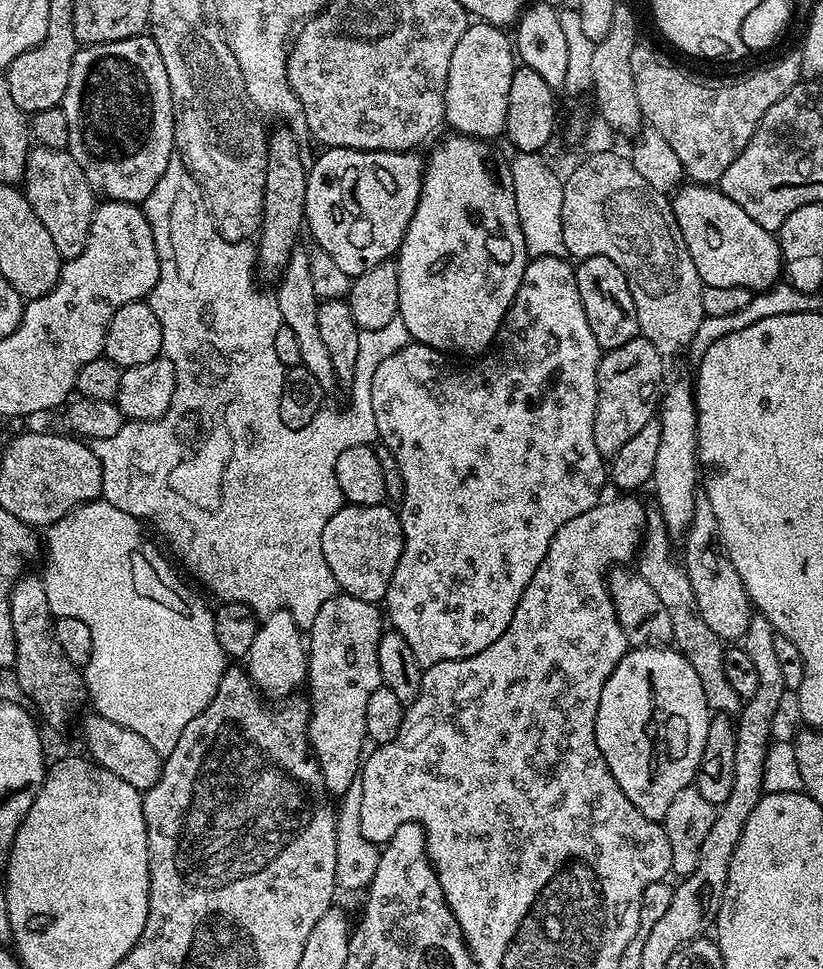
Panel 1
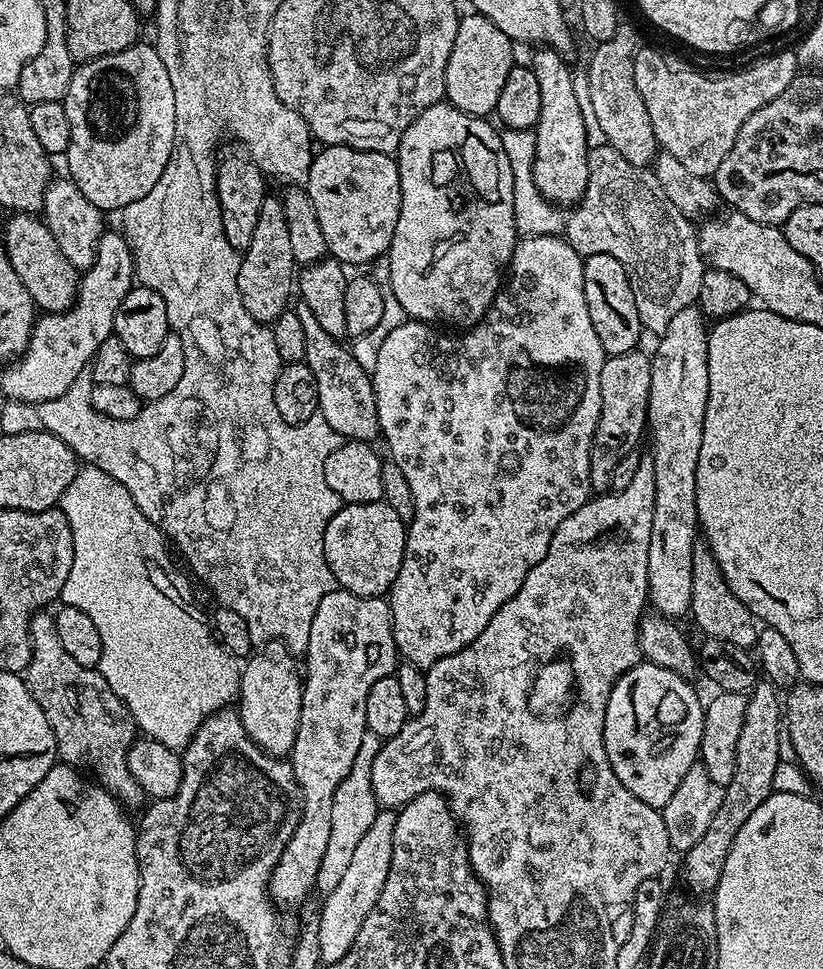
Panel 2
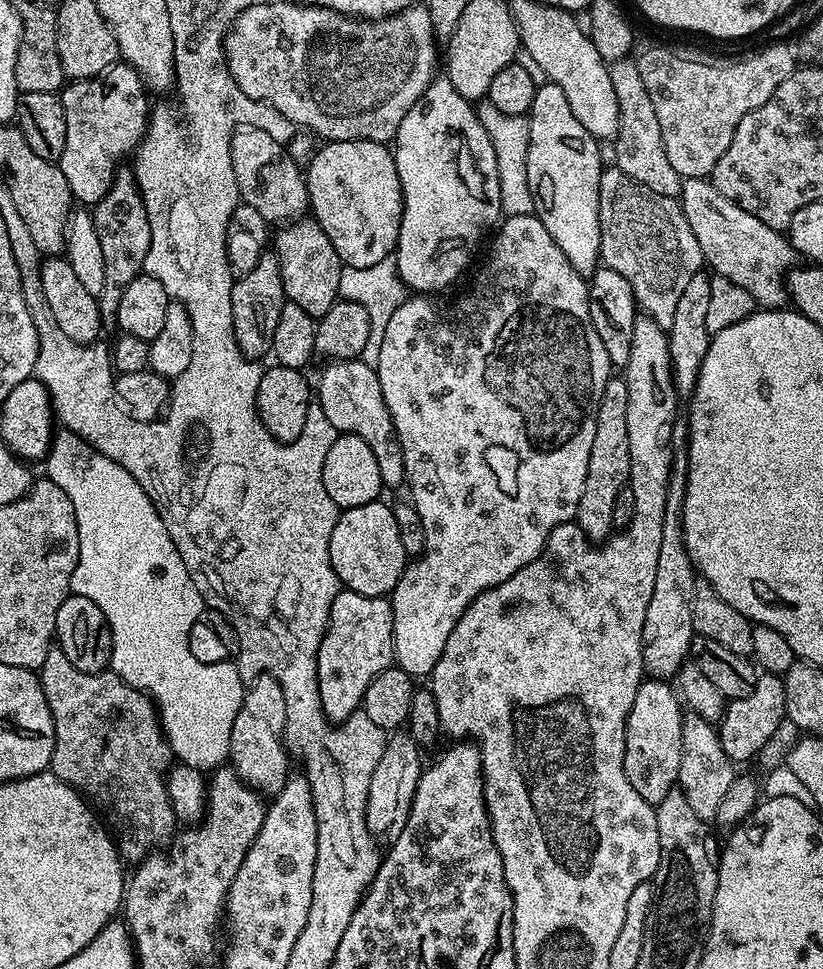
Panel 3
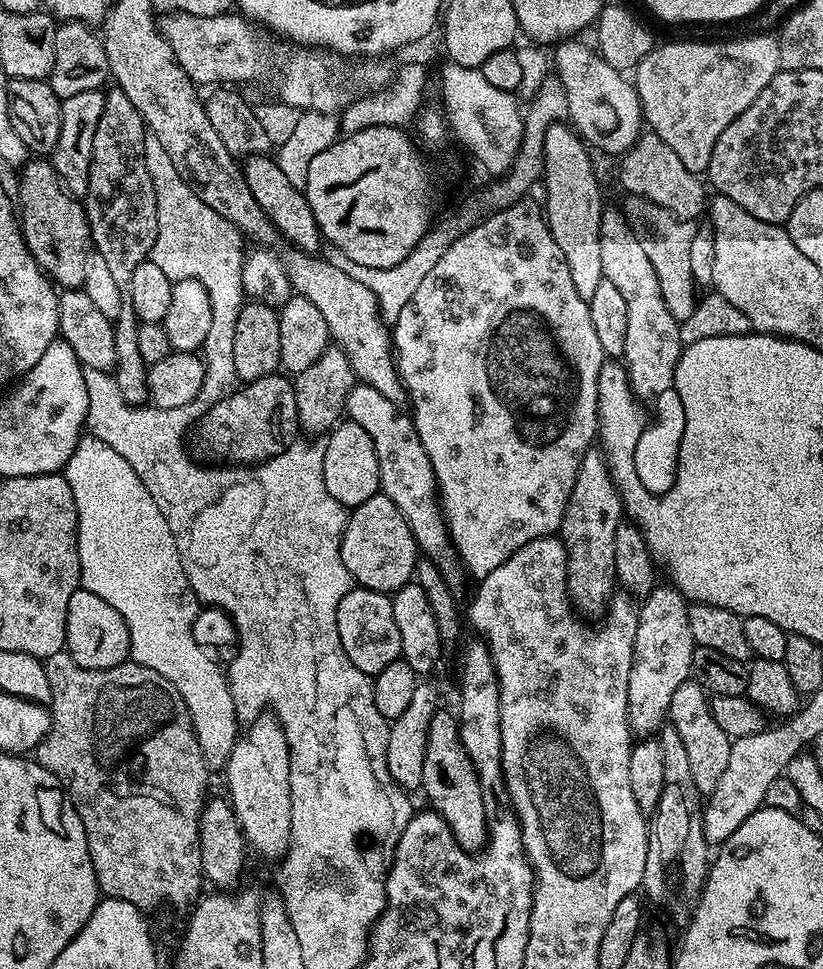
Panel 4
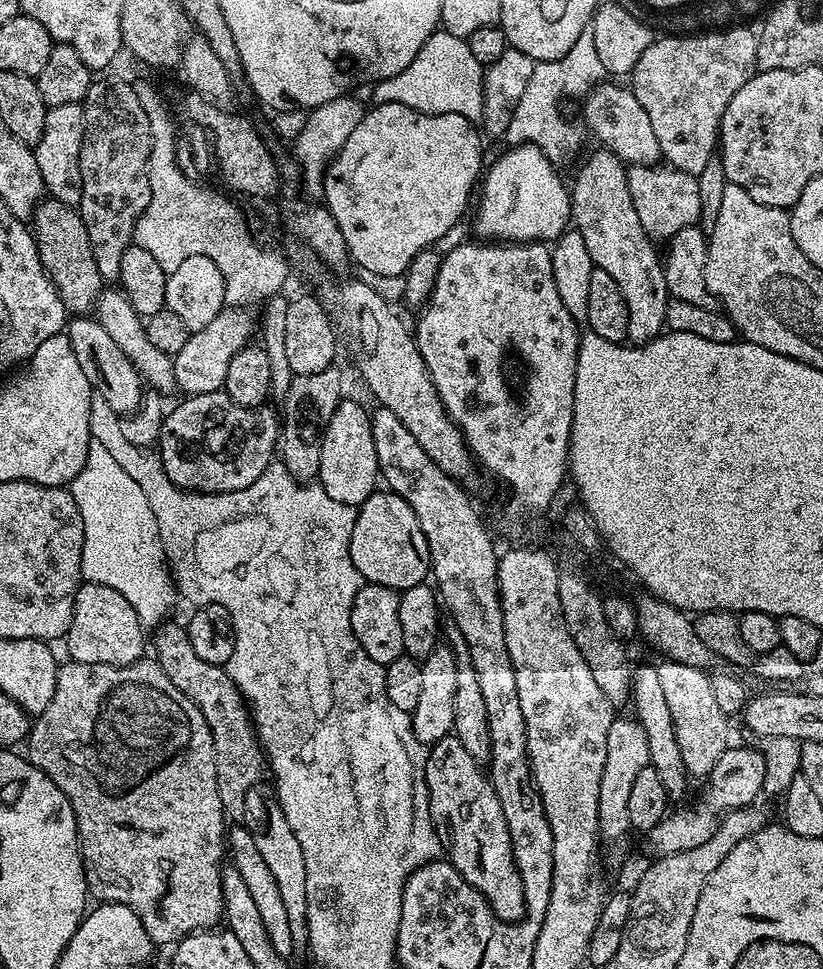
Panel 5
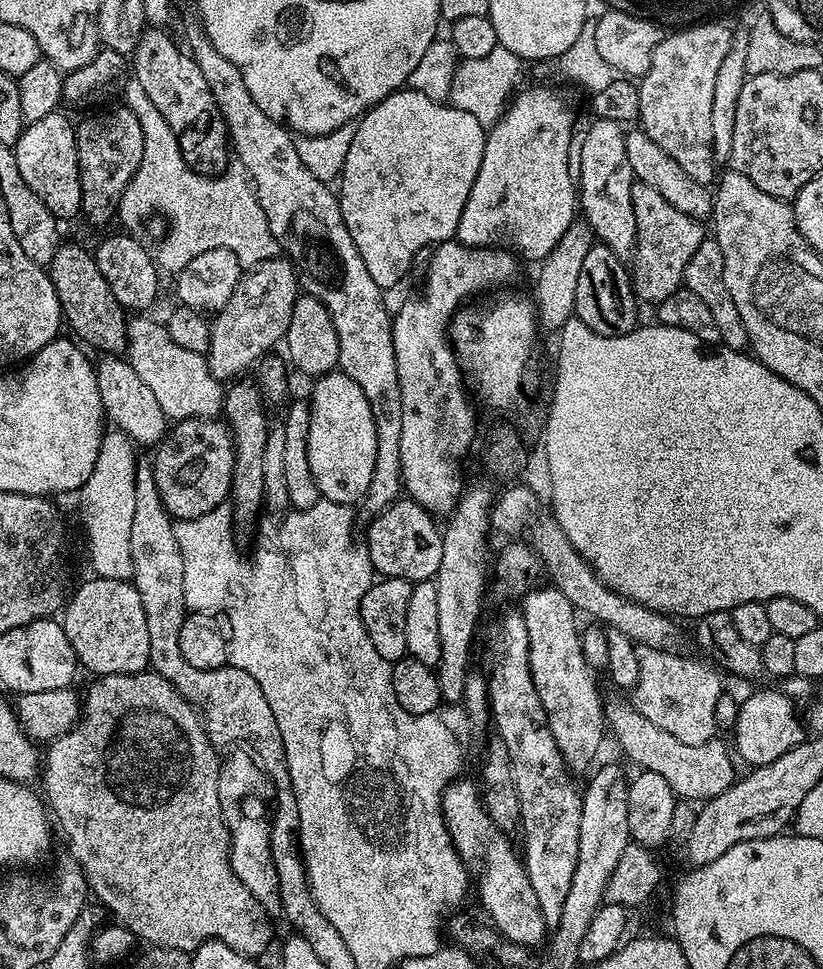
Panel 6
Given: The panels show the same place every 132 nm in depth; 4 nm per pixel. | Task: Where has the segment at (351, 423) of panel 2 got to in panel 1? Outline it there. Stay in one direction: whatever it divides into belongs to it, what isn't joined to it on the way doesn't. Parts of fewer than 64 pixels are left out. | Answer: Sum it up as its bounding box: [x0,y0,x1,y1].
[275,250,338,390]

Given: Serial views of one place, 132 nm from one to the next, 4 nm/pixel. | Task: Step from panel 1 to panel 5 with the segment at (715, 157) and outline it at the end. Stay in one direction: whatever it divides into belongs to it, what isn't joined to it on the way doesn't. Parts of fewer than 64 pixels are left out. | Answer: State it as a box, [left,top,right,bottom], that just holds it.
[630,26,758,176]

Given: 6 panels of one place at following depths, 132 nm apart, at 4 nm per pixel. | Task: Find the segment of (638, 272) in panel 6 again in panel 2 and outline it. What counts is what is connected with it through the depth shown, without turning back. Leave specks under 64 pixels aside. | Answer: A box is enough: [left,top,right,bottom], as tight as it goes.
[586,22,658,168]

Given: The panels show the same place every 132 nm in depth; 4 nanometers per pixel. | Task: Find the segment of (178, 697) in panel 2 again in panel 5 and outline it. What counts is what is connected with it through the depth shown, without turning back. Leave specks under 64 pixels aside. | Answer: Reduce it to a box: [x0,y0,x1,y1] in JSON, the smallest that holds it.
[70,440,178,630]

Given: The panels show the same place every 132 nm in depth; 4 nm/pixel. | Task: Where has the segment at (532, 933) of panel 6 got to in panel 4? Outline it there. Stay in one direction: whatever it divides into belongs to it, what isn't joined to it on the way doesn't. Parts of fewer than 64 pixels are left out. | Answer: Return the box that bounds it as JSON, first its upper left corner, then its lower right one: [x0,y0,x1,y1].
[420,710,489,853]

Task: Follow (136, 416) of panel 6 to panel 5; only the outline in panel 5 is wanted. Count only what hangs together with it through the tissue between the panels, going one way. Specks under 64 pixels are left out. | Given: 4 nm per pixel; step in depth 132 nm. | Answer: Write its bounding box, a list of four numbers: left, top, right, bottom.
[66,314,146,414]

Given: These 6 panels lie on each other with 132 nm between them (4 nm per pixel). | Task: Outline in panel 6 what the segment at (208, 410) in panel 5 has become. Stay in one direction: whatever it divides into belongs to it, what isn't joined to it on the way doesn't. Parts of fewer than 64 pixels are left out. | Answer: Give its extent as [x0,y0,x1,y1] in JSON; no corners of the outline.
[151,419,234,520]

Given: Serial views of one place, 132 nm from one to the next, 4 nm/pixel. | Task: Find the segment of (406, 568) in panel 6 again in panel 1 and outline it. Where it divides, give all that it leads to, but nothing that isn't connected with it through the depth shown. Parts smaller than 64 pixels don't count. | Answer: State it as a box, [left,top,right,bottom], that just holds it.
[322,503,404,605]

